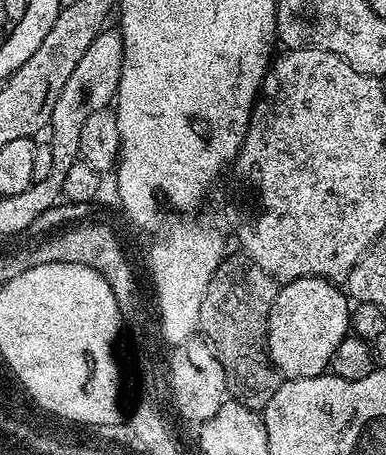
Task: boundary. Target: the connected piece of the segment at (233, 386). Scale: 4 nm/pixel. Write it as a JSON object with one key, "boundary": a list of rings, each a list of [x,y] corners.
{"boundary":[[[230,255],[223,259],[220,267],[216,267],[212,279],[208,279],[204,299],[200,302],[200,321],[197,332],[213,347],[216,359],[220,359],[220,367],[224,367],[227,394],[244,407],[261,411],[265,409],[268,399],[272,399],[272,395],[278,390],[280,384],[280,374],[274,368],[268,347],[268,319],[280,285],[272,275],[268,275],[268,271],[256,267],[251,257],[237,256]]]}

